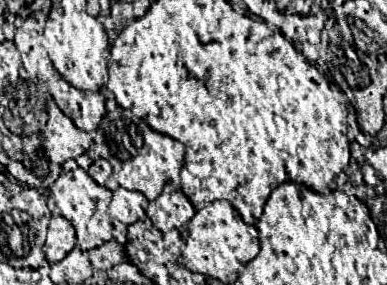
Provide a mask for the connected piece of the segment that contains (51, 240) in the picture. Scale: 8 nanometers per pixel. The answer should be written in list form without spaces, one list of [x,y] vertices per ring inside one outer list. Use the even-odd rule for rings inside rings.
[[[61,216],[51,218],[47,234],[45,234],[43,248],[41,248],[45,260],[49,264],[59,262],[73,248],[75,248],[75,230],[73,230],[73,226]]]

